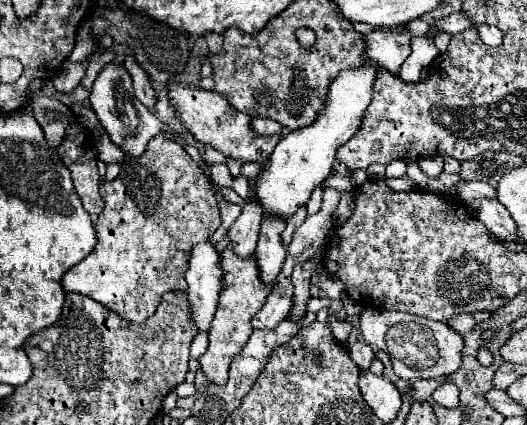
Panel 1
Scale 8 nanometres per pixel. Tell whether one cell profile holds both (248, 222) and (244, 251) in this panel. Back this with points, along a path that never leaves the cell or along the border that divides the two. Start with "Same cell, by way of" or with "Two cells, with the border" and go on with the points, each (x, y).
Same cell, by way of (242, 237)

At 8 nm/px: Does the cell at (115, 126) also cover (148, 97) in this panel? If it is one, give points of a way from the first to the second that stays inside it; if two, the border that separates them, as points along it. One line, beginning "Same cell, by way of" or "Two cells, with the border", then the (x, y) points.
Two cells, with the border (123, 60), (124, 66), (127, 68), (129, 75), (131, 75), (135, 97), (145, 107), (147, 107), (147, 109), (151, 113), (155, 114)

